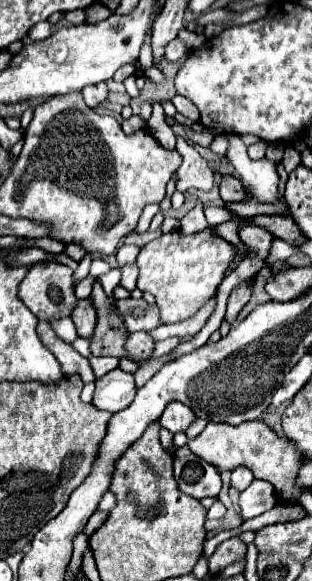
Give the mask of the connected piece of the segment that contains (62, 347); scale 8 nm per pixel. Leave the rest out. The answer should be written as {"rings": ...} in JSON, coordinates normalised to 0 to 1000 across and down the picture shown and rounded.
{"rings":[[[151,552],[119,556],[119,577],[138,587],[138,594],[183,614],[183,621],[196,625],[208,645],[253,645],[266,652],[266,659],[304,656],[304,645],[298,645],[298,635],[285,628],[285,618],[260,614],[221,590],[189,583],[176,577],[176,570],[163,566],[163,559],[151,559]]]}

